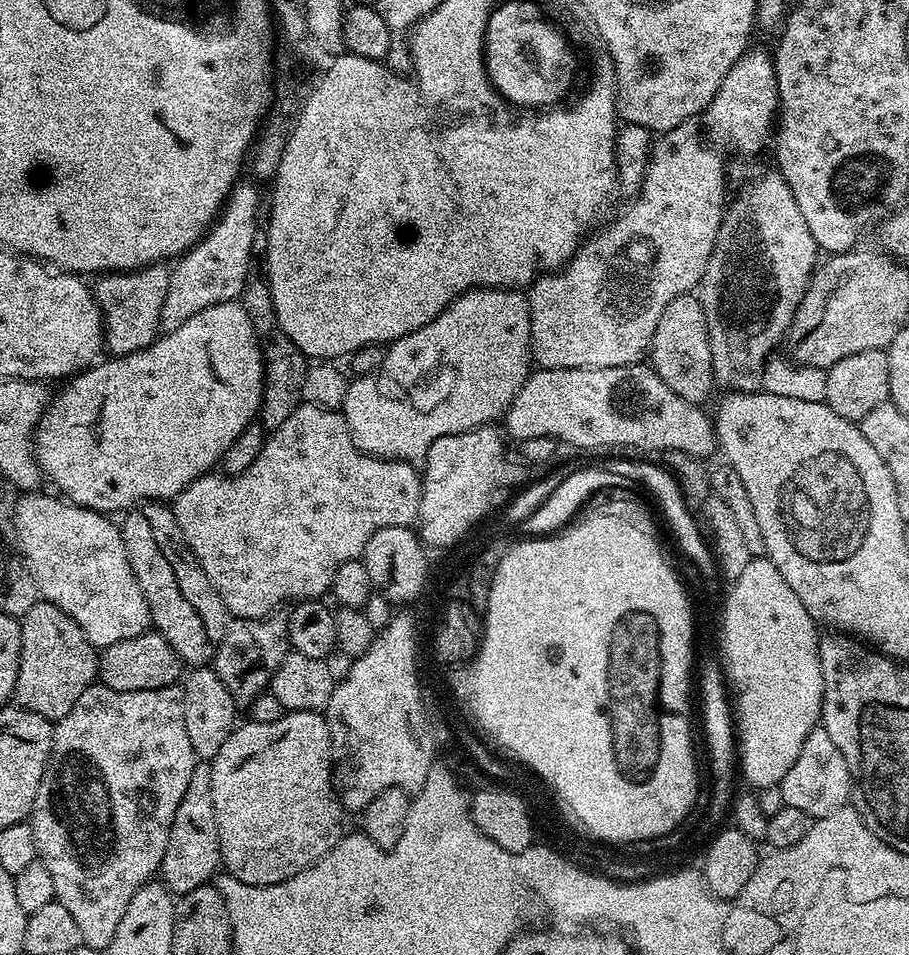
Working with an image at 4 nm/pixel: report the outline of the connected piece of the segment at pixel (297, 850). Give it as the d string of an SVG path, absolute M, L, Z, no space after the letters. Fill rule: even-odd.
M285 711L278 722L241 723L232 729L230 738L222 742L222 750L210 763L220 859L227 875L263 888L281 884L314 867L345 835L346 812L332 779L330 730L320 712Z

